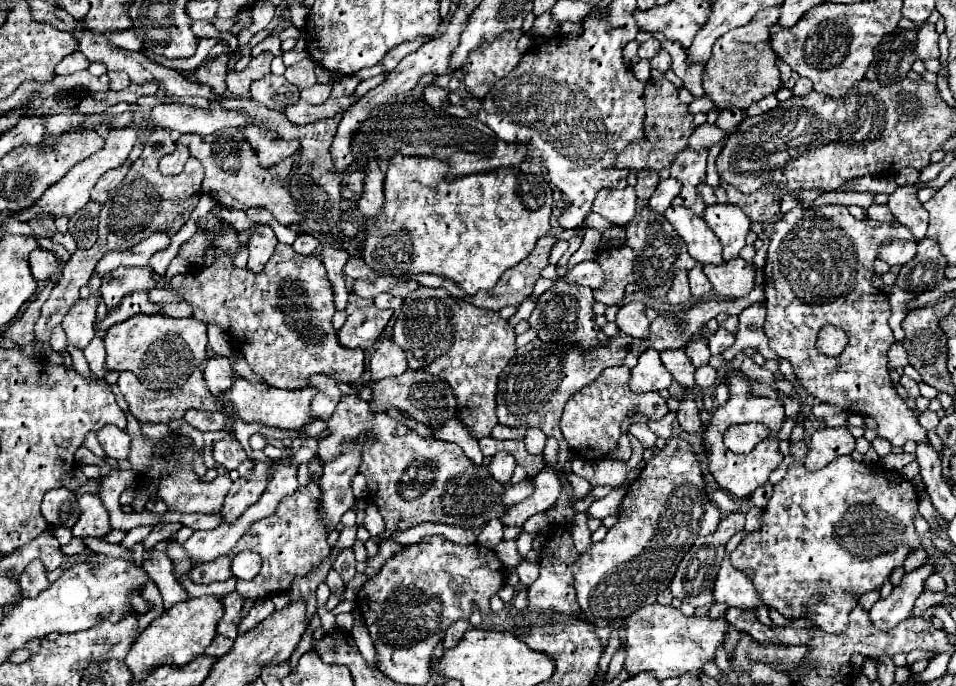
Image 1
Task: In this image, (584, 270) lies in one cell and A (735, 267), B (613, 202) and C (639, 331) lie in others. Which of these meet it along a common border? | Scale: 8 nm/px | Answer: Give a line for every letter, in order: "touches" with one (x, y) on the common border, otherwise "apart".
A: apart
B: apart
C: apart

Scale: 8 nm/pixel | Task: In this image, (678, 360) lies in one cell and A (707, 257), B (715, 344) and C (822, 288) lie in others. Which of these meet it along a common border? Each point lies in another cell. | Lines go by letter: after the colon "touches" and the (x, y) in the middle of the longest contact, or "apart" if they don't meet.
A: apart
B: apart
C: apart

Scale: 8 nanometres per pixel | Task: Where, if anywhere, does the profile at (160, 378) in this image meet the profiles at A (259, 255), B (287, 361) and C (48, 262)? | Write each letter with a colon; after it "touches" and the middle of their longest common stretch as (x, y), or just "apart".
A: apart
B: touches (200, 320)
C: apart

